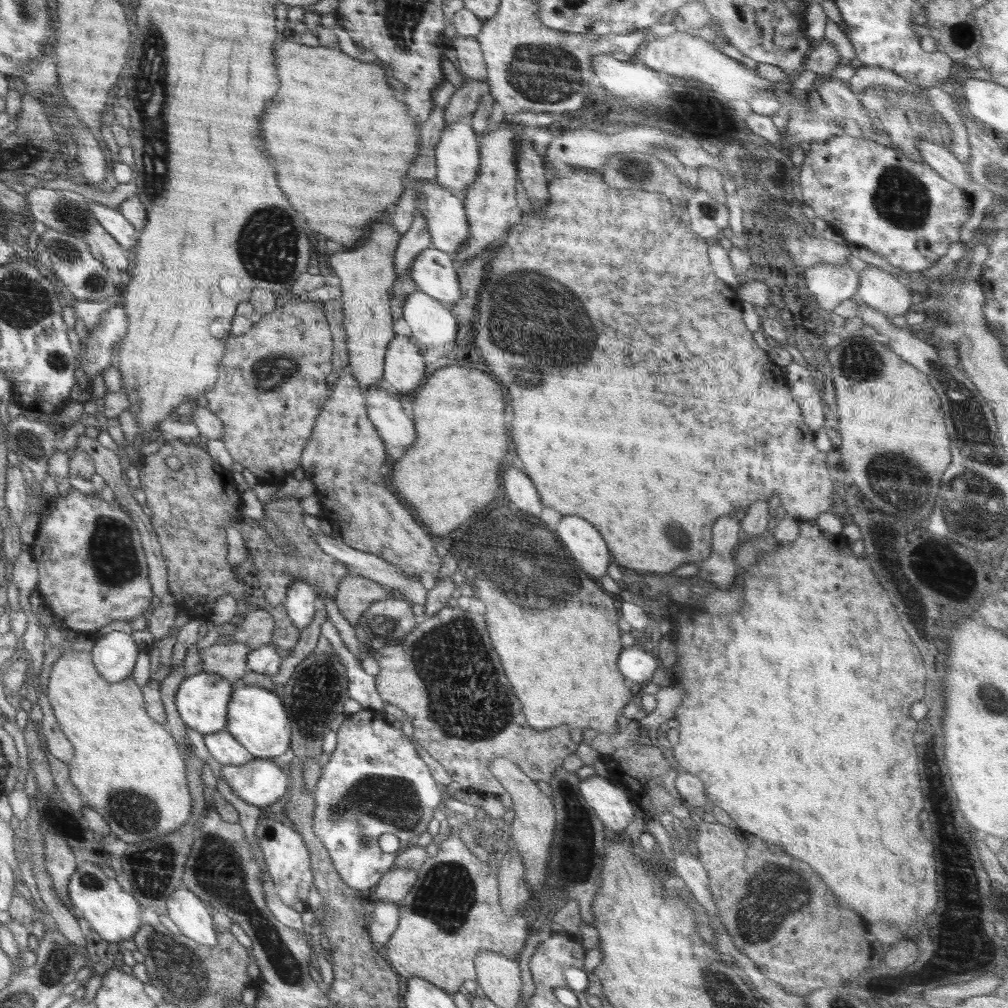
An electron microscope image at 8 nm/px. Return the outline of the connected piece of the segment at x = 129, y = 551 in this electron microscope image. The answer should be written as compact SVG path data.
M73 487L66 496L54 500L56 506L42 510L41 524L31 549L39 572L37 592L55 620L74 631L98 631L113 620L130 622L152 606L154 593L149 581L149 568L133 518L118 505L104 502L98 494L83 494Z

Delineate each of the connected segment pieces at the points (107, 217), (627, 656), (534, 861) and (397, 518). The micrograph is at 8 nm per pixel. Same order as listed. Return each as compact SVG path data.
M91 201L91 213L98 222L111 234L120 246L127 250L134 248L139 238L139 232L130 224L129 219L119 210Z
M634 645L620 651L617 667L631 685L650 682L656 668L661 665L656 654L648 653L643 647Z
M497 757L490 763L490 772L495 779L503 786L504 792L510 794L515 817L512 823L505 829L505 839L511 838L515 847L522 855L524 863L525 879L530 890L542 888L544 880L544 868L548 862L554 829L556 828L555 806L552 797L542 793L524 771L506 757Z
M333 369L328 400L321 406L312 434L301 454L301 469L305 478L310 478L316 488L315 496L323 509L322 517L332 525L333 534L347 546L375 554L403 570L407 576L419 578L422 572L430 572L436 577L444 560L434 550L428 530L418 521L409 506L400 504L400 500L392 494L395 490L385 483L385 463L385 442L367 417L364 390L351 372Z

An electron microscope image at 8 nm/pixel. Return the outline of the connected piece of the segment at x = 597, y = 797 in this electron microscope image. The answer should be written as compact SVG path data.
M595 774L583 781L578 780L578 792L581 793L583 799L590 805L594 814L605 824L607 830L623 832L624 828L628 827L628 824L632 821L634 813L628 794L610 783L608 779Z

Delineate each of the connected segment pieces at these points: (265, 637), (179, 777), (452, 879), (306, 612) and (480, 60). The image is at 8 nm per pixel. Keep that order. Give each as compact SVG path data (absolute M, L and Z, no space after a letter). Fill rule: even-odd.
M265 607L248 612L240 624L236 625L233 640L252 649L268 645L273 633L274 619Z
M73 649L72 651L69 650L64 652L64 654L60 654L58 660L53 663L50 676L48 676L48 691L45 693L47 694L51 709L58 721L61 731L66 735L66 738L71 742L74 748L74 756L67 762L71 783L80 791L86 805L100 813L100 816L109 824L110 830L115 832L120 840L128 844L141 843L145 840L174 832L187 822L191 817L190 813L193 809L193 800L187 785L187 766L184 756L178 751L176 740L174 740L168 728L152 720L150 716L147 715L146 708L144 708L145 700L142 700L142 692L140 692L138 684L131 676L127 676L120 682L111 683L97 671L97 667L93 663L93 657L89 652L84 650L76 651Z
M455 828L449 837L445 838L442 843L439 844L439 849L434 857L428 857L424 864L417 870L417 879L410 889L410 892L401 900L399 905L399 923L396 930L391 934L387 943L388 956L390 957L391 966L395 973L402 975L404 978L418 977L423 980L430 981L434 986L441 988L446 994L453 995L456 992L463 990L463 984L465 981L477 981L475 960L476 956L480 952L494 952L500 954L505 958L514 961L517 955L521 954L525 948L527 937L533 930L532 914L518 914L514 916L506 916L503 912L503 908L500 906L499 880L498 871L496 867L492 867L488 862L480 861L476 855L474 855L470 849L464 844L456 833Z
M294 581L294 584L287 588L284 604L287 616L301 632L314 618L319 600L317 592L308 582Z
M458 35L449 45L449 51L460 65L460 70L476 82L485 81L487 78L486 59L482 55L479 41L475 37Z

